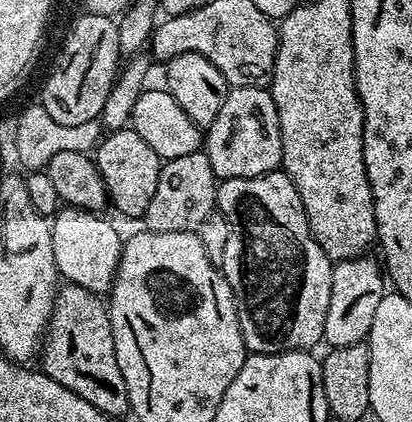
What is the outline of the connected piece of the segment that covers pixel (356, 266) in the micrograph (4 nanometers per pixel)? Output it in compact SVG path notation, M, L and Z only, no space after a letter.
M370 255L354 256L351 260L340 260L331 270L331 293L329 311L325 314L323 340L331 348L353 346L366 341L373 326L373 314L385 291L385 272L378 259L370 260Z

